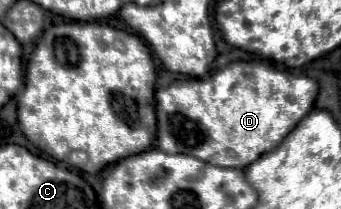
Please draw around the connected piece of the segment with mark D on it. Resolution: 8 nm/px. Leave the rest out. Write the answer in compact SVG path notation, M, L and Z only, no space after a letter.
M236 61L228 64L226 68L218 70L202 78L178 79L166 88L156 90L156 116L158 116L158 148L162 152L168 154L188 154L194 158L200 158L204 162L216 164L216 166L224 166L224 168L246 168L248 164L252 164L262 152L270 150L274 144L278 144L312 108L314 108L314 100L318 96L318 82L306 75L295 75L288 70L281 70L267 61Z

